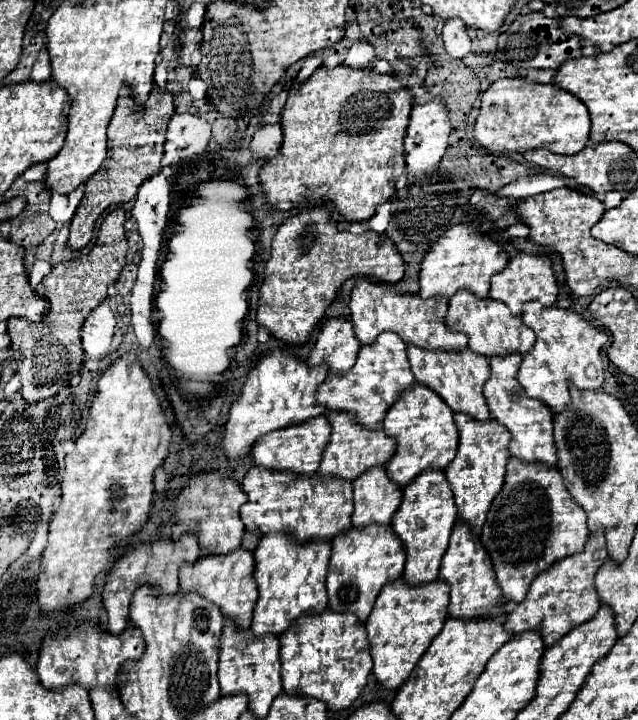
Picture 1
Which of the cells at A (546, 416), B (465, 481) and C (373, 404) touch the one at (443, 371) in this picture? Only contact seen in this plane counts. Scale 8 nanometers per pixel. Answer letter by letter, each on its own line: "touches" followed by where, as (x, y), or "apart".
A: touches (483, 388)
B: touches (472, 416)
C: touches (410, 365)

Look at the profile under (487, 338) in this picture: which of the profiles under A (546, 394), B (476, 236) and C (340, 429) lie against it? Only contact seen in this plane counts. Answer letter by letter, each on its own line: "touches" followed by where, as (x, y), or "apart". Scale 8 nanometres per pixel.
A: touches (532, 330)
B: touches (471, 291)
C: apart

